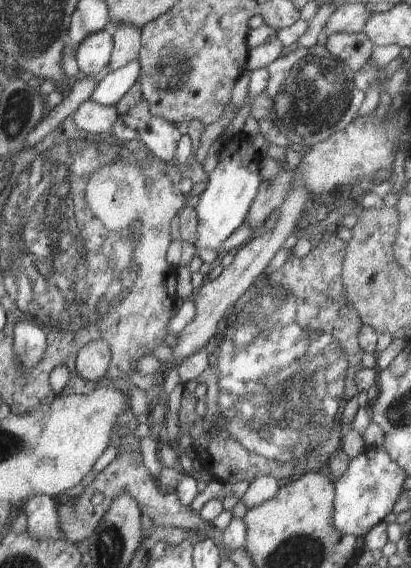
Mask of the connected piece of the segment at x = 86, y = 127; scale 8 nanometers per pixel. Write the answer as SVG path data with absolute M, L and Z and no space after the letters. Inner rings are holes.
M88 99L77 108L72 119L76 127L82 132L95 135L110 135L113 132L114 123L119 117L114 107L105 107Z

